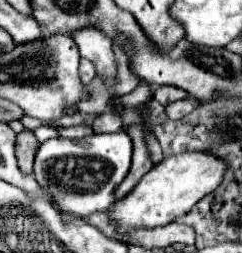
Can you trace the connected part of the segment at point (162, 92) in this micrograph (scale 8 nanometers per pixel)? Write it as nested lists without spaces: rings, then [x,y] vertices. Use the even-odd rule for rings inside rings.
[[[157,87],[155,89],[155,99],[161,103],[161,105],[169,105],[173,101],[179,101],[179,99],[187,99],[189,95],[179,91],[177,87]]]

